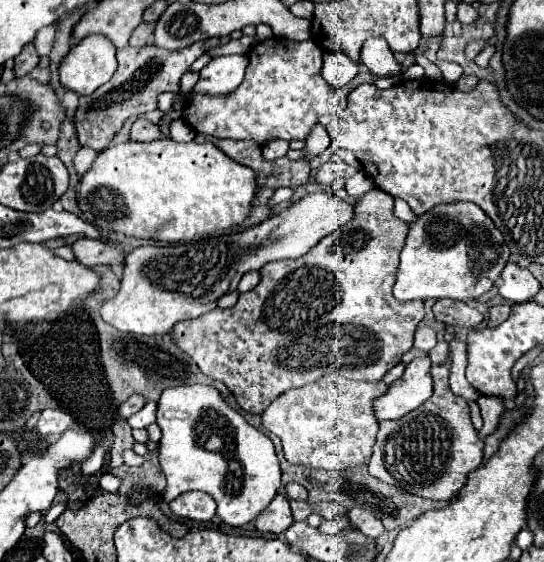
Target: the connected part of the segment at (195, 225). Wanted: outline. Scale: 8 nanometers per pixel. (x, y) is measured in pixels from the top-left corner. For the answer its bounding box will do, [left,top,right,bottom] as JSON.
[80,138,258,242]

